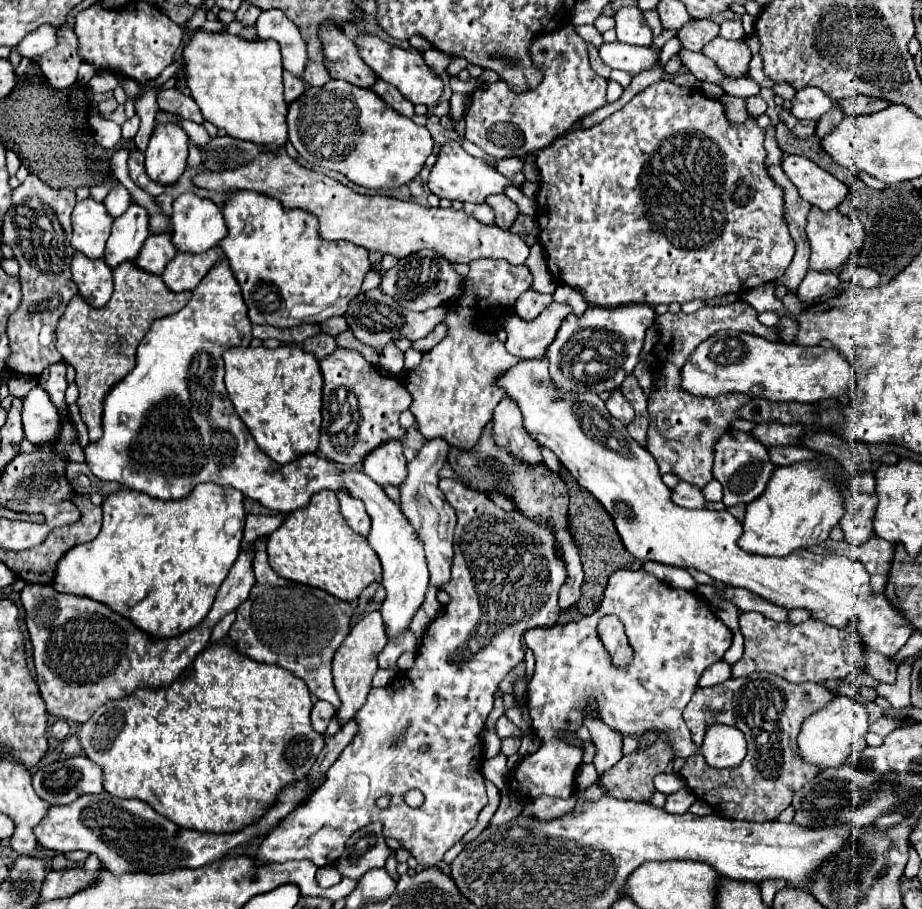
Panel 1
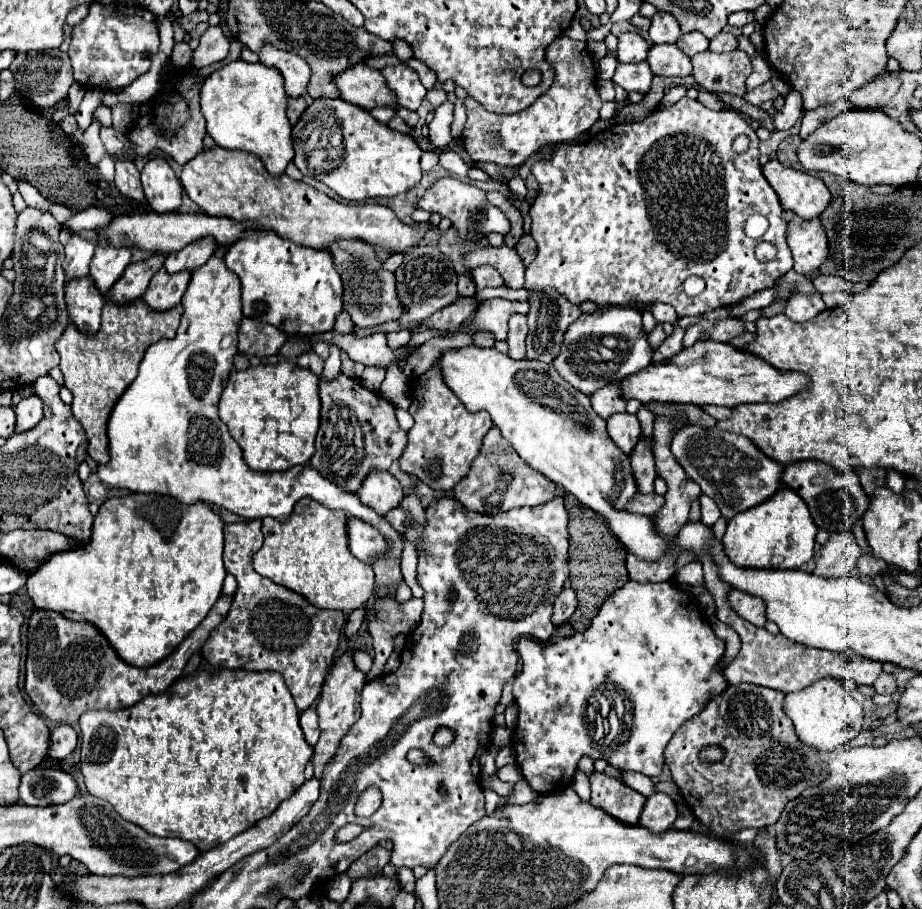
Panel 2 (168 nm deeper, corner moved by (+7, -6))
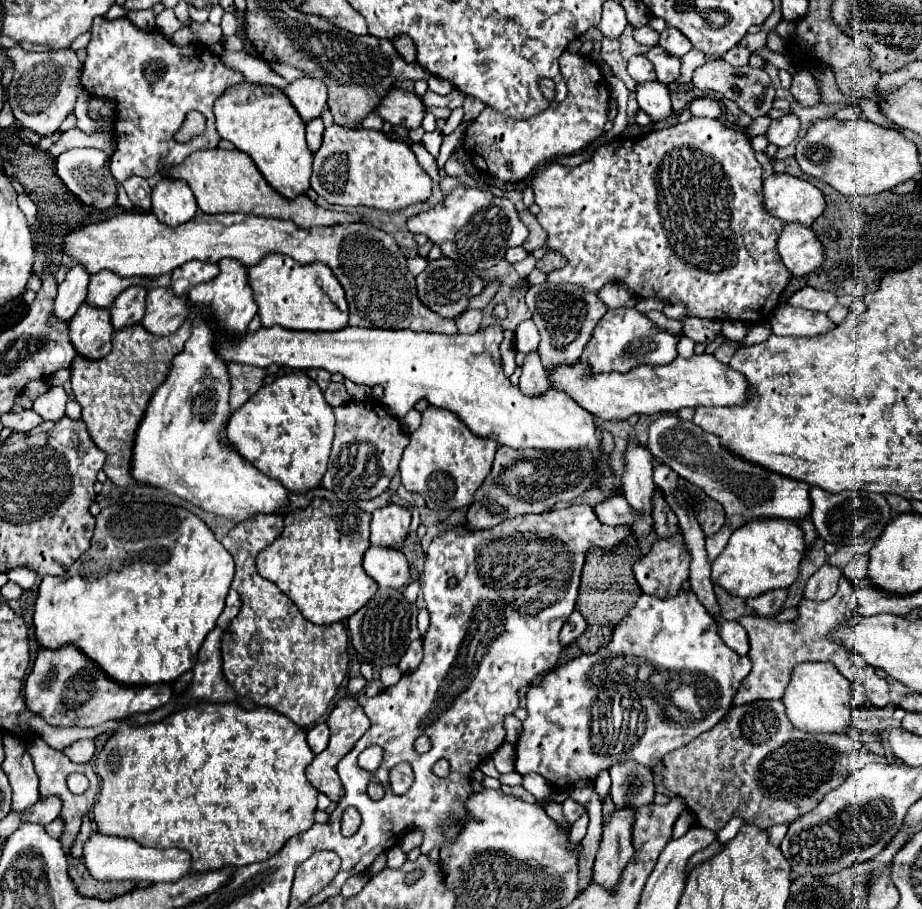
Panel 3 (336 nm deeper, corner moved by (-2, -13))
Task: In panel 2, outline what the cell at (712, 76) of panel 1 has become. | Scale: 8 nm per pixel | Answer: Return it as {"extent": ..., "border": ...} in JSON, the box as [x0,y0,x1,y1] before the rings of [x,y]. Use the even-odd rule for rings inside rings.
{"extent":[647,44,691,78],"border":[[[655,44],[649,50],[647,62],[657,76],[685,78],[691,74],[689,56],[683,54],[675,44]]]}

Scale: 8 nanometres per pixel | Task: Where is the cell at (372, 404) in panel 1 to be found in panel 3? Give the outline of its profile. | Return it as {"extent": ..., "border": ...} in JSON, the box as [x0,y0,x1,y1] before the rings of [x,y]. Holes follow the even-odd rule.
{"extent":[322,403,408,503],"border":[[[348,403],[334,409],[336,437],[322,487],[332,491],[344,503],[382,495],[390,487],[392,477],[398,473],[400,455],[408,445],[408,435],[402,431],[396,417],[388,415],[384,407],[380,409],[382,413],[378,413],[378,407],[372,407],[370,403]]]}

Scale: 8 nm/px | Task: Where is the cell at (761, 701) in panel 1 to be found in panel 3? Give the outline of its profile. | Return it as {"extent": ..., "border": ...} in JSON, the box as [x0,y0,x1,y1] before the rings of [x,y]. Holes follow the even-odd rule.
{"extent":[662,701,856,831],"border":[[[754,701],[742,707],[732,707],[716,727],[698,735],[688,745],[668,753],[662,761],[662,777],[664,787],[674,795],[684,797],[698,825],[706,829],[720,831],[732,817],[740,817],[746,823],[768,829],[812,811],[828,791],[840,787],[850,775],[848,757],[854,747],[856,743],[848,735],[812,737],[810,733],[796,729],[786,717],[782,701]]]}

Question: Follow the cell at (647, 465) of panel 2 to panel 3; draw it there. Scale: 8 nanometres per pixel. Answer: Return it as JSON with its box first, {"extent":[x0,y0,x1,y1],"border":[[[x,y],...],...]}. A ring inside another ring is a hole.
{"extent":[654,491,680,537],"border":[[[656,491],[654,493],[654,531],[658,533],[658,537],[672,537],[672,535],[678,535],[680,533],[680,527],[678,527],[678,517],[676,513],[668,507],[668,503],[664,501],[662,493]]]}

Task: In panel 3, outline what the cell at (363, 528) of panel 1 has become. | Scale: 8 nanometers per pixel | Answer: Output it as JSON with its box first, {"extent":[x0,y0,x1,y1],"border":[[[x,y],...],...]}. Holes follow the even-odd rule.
{"extent":[364,547,410,589],"border":[[[370,547],[364,555],[364,571],[378,583],[378,587],[400,589],[410,581],[410,565],[402,551]]]}

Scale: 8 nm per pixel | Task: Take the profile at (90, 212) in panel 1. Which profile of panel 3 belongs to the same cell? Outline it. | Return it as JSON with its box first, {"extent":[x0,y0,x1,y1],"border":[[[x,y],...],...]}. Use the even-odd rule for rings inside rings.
{"extent":[54,265,90,323],"border":[[[74,265],[66,279],[58,285],[58,295],[54,299],[54,315],[60,321],[70,323],[70,319],[74,317],[74,313],[78,311],[78,307],[84,303],[86,291],[88,291],[88,281],[90,275],[86,273],[86,269],[82,265]]]}

